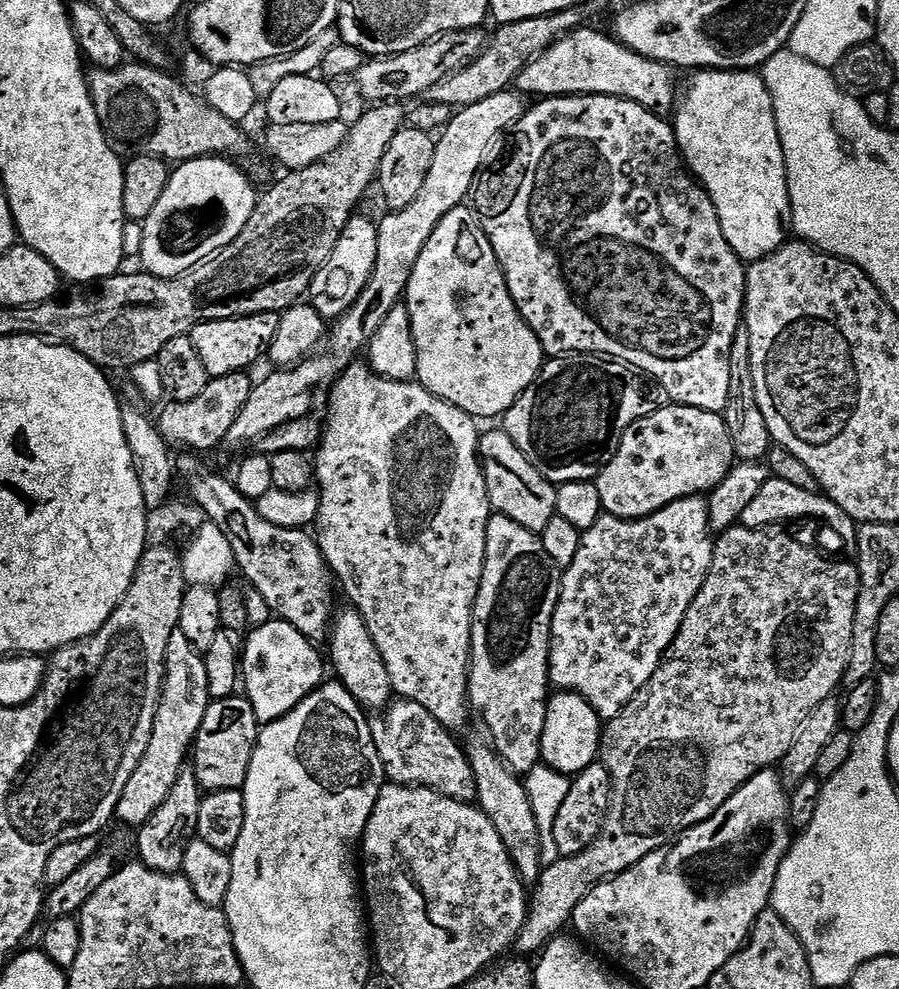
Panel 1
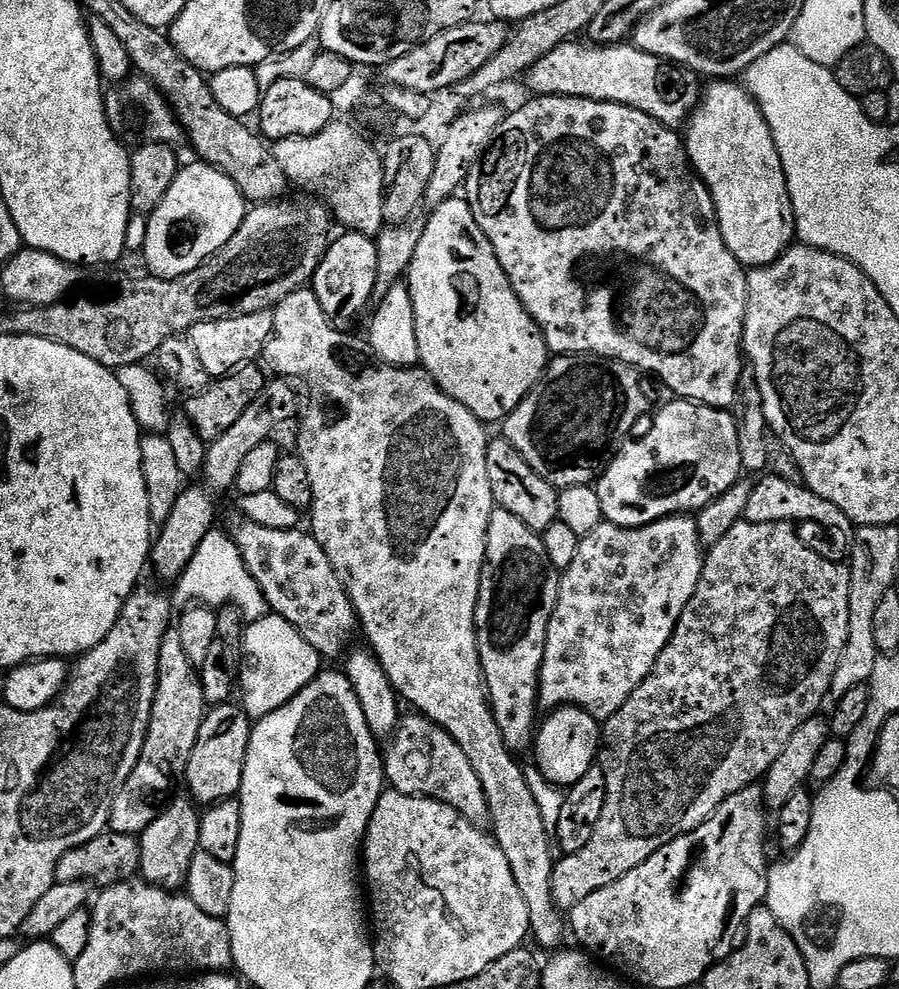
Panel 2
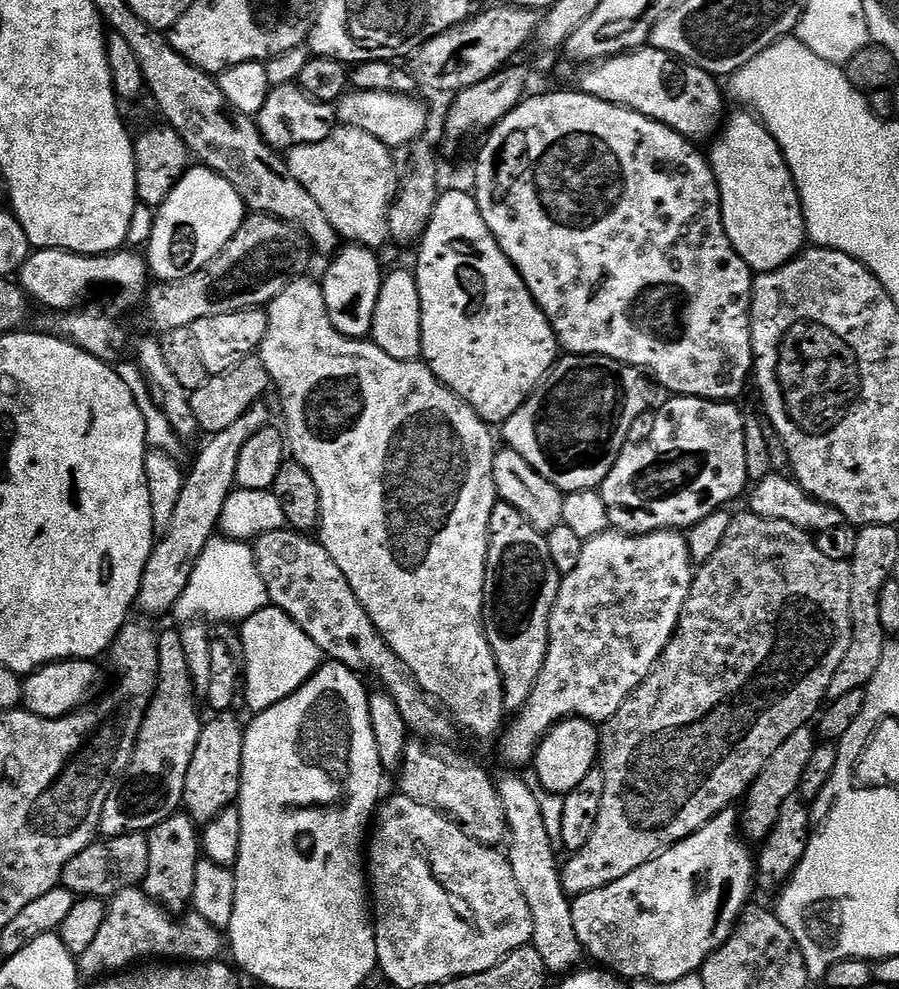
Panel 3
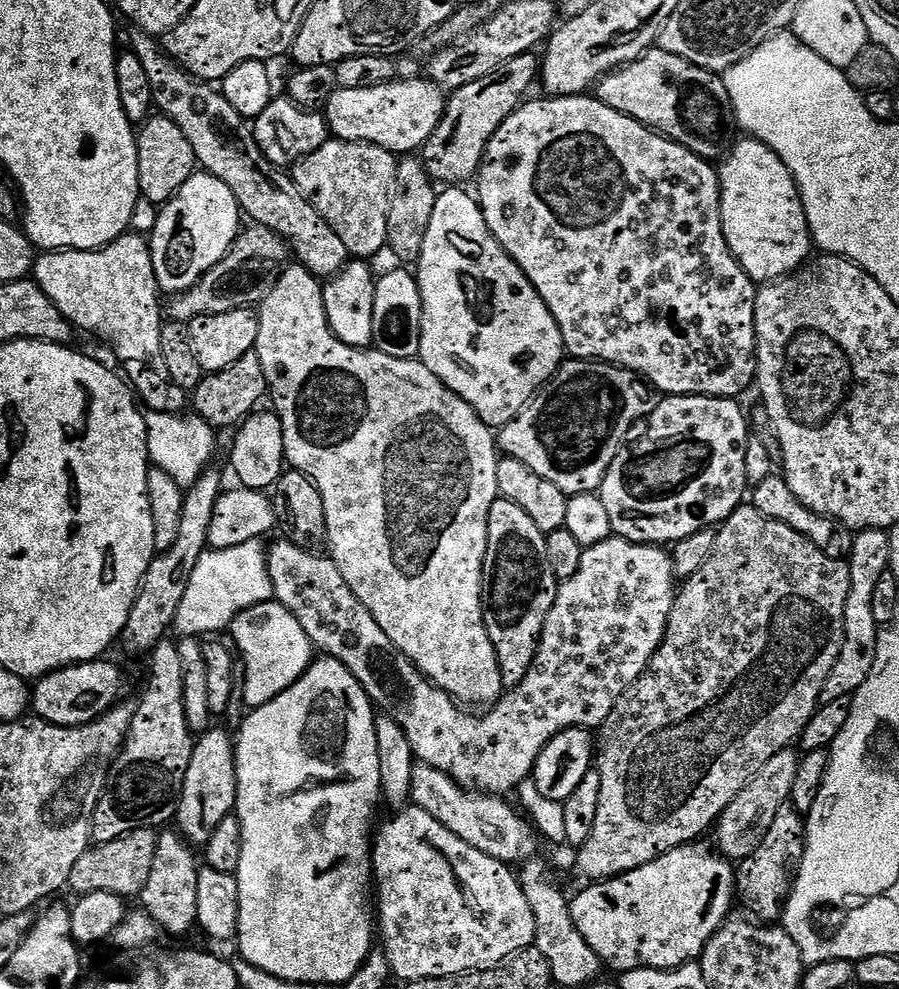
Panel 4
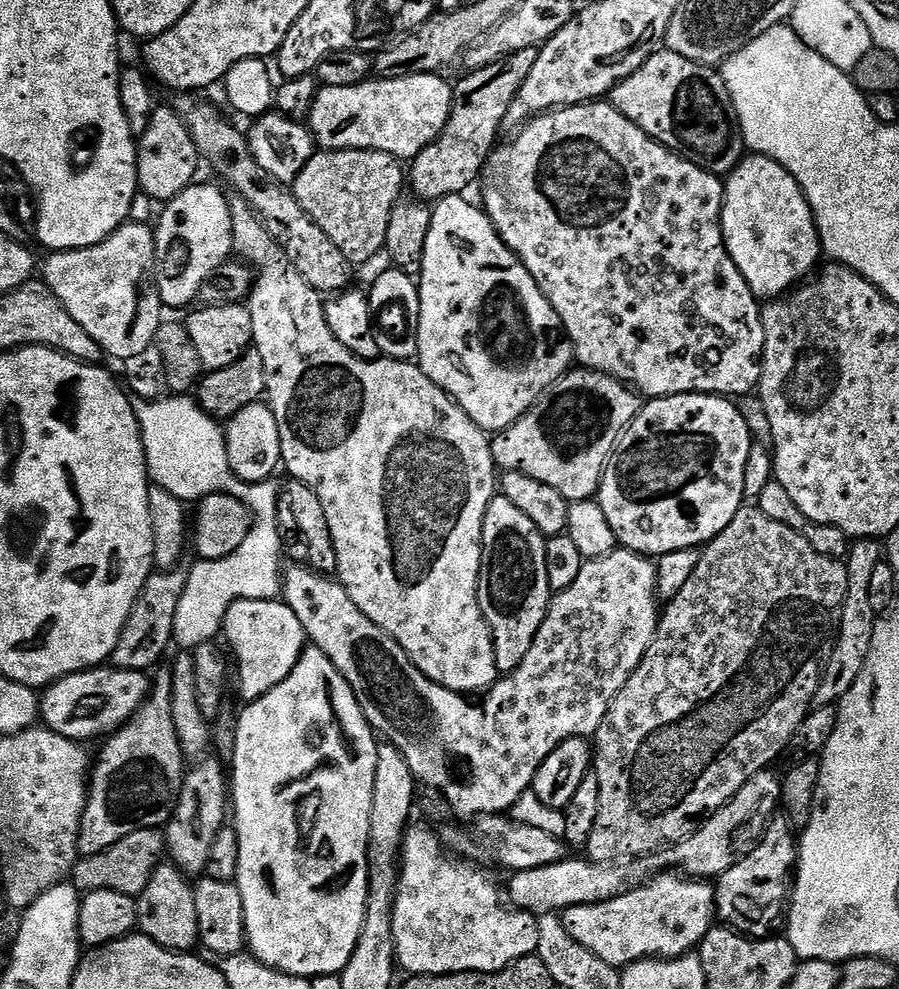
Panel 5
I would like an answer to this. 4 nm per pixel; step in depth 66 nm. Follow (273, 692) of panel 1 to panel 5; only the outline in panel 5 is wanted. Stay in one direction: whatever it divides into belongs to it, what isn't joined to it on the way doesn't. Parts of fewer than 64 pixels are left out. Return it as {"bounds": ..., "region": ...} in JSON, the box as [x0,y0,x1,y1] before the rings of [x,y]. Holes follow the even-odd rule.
{"bounds":[222,598,306,702],"region":[[[280,598],[234,602],[234,606],[226,610],[222,636],[228,639],[230,652],[232,647],[231,655],[245,687],[242,696],[248,702],[262,698],[285,680],[306,647],[304,627],[302,622],[298,622],[298,614],[294,614],[294,610],[290,610],[290,606]]]}

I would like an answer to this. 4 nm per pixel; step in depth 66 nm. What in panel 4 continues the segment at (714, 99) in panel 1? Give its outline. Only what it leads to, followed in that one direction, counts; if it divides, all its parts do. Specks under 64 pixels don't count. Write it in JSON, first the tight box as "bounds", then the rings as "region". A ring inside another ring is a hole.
{"bounds":[718,138,814,286],"region":[[[744,138],[741,144],[733,143],[723,157],[718,175],[724,237],[744,273],[763,286],[803,268],[814,252],[812,225],[806,218],[796,179],[782,158],[761,140]]]}

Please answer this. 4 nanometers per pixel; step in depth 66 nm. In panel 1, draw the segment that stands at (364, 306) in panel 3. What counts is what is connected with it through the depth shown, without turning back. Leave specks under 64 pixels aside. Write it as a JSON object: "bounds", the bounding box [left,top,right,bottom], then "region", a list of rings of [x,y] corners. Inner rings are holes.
{"bounds":[308,214,378,322],"region":[[[361,214],[353,215],[338,238],[338,246],[330,254],[330,258],[316,271],[312,277],[312,285],[308,288],[308,296],[314,310],[318,310],[325,322],[335,322],[354,302],[358,302],[358,294],[366,290],[366,282],[370,282],[374,262],[378,258],[378,224],[374,219],[367,220]]]}

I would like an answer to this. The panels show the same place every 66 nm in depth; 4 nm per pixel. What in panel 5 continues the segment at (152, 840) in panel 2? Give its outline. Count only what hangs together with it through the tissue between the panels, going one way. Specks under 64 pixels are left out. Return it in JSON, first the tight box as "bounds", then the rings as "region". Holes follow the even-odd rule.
{"bounds":[136,862,200,954],"region":[[[161,862],[156,867],[154,878],[150,878],[146,890],[138,898],[136,919],[143,935],[149,936],[151,940],[158,942],[158,946],[169,948],[172,952],[188,954],[195,949],[192,947],[200,944],[196,890],[179,864]]]}

